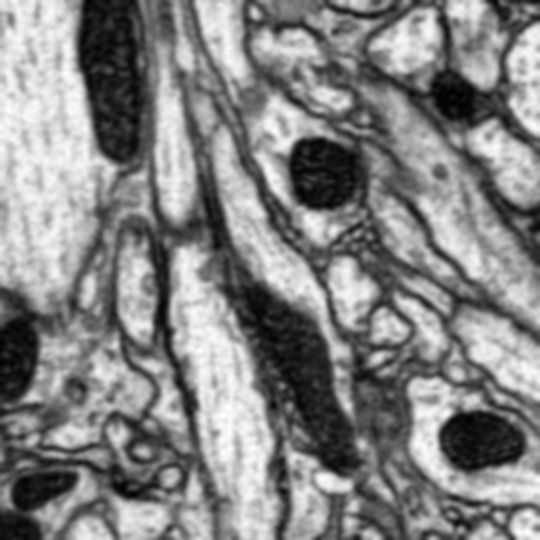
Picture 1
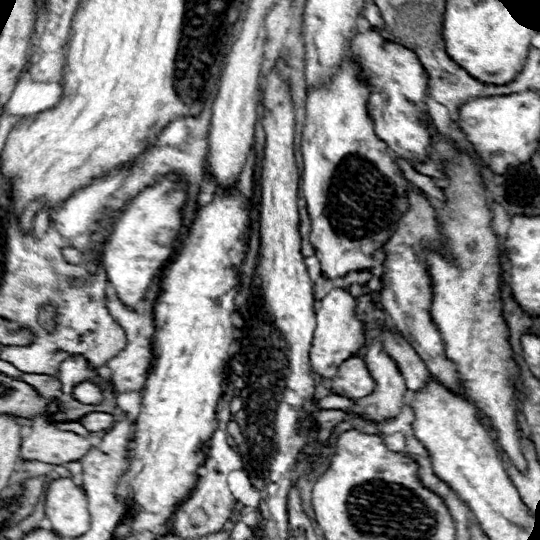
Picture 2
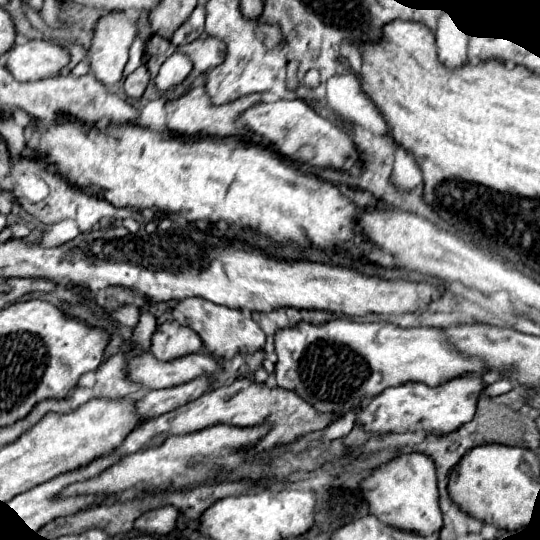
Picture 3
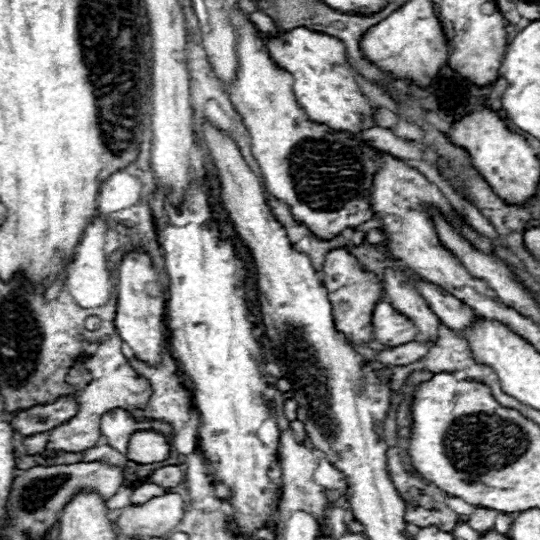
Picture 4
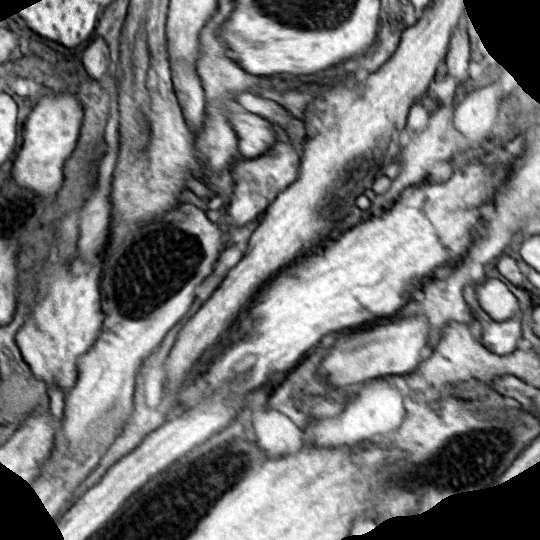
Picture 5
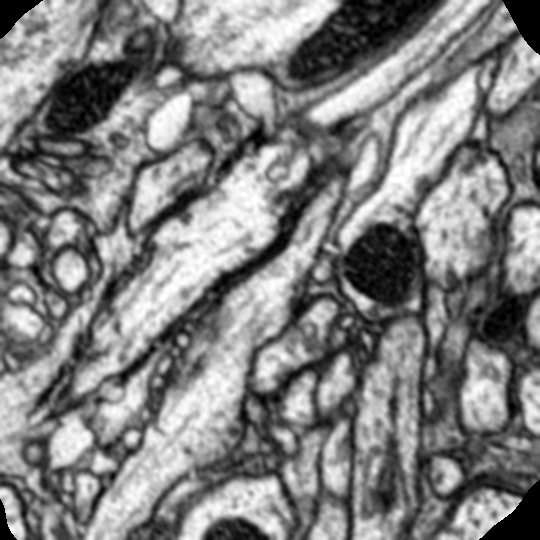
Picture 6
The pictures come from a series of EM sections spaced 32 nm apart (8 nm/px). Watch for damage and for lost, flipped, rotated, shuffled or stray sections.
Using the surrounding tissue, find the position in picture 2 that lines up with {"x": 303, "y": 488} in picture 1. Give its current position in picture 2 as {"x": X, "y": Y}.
{"x": 216, "y": 482}

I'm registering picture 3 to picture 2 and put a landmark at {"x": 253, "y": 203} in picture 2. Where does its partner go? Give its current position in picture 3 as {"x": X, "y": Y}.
{"x": 331, "y": 252}

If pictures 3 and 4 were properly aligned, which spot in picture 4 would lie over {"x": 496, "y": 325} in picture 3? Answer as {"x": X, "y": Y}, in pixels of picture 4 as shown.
{"x": 204, "y": 50}

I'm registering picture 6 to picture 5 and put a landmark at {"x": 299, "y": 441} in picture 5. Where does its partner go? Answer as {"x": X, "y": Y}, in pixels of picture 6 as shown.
{"x": 230, "y": 84}

